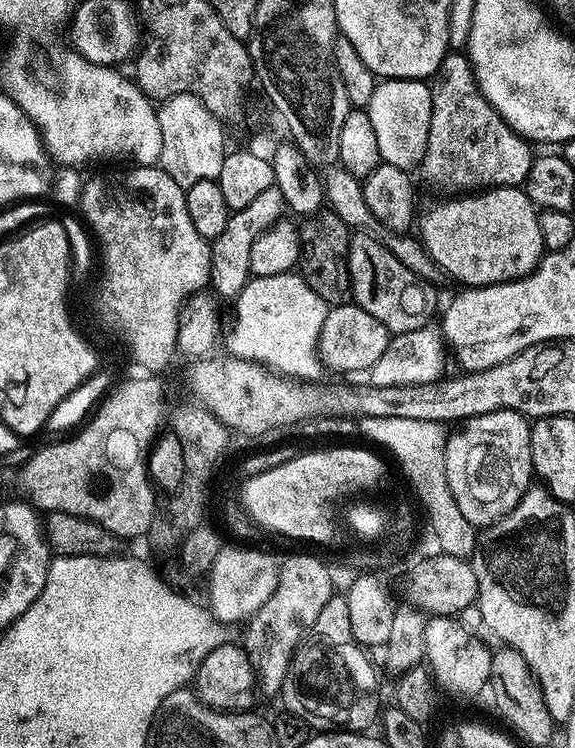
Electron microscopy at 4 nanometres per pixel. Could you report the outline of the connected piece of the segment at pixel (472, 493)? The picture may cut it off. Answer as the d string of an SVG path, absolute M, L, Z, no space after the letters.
M499 408L490 414L471 416L457 428L460 429L452 437L449 435L443 445L443 471L449 492L457 503L462 518L473 529L484 530L491 525L499 524L504 516L510 515L533 483L534 473L530 458L532 425L529 417L521 412Z

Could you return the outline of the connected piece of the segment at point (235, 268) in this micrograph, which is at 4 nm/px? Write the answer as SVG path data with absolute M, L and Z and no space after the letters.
M272 187L258 194L250 206L242 206L242 210L232 212L226 222L226 230L218 234L218 238L211 241L212 245L212 279L210 288L217 297L229 296L235 298L247 286L252 271L250 270L250 250L254 242L270 225L276 223L285 215L286 205L282 198L282 190Z

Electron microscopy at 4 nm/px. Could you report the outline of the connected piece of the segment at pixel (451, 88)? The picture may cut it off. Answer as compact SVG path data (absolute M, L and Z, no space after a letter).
M460 50L449 51L430 84L433 113L430 115L429 140L422 163L422 171L432 180L445 180L452 188L460 190L487 190L490 188L515 188L527 180L534 159L533 145L519 136L494 110L494 106L480 92L472 61Z

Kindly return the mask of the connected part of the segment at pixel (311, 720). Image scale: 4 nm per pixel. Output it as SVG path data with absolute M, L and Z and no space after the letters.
M334 594L322 606L318 613L318 622L308 629L303 640L300 641L284 684L280 688L279 699L284 700L283 711L294 714L308 723L313 730L347 730L350 732L364 732L377 723L378 707L376 708L376 668L368 661L369 653L356 643L350 624L350 606L347 595Z

